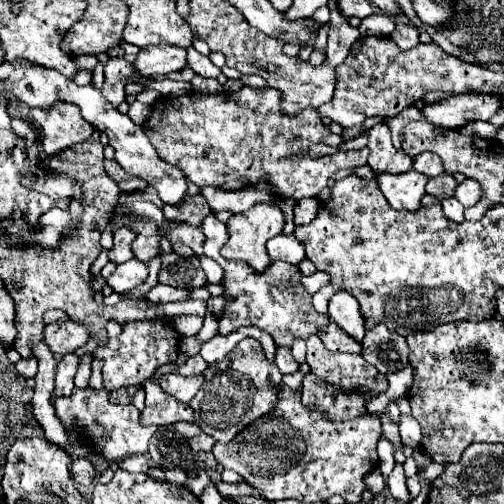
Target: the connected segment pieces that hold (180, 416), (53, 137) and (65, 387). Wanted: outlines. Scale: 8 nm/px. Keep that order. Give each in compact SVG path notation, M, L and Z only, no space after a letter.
M148 379L144 383L146 391L146 407L142 411L142 423L144 425L170 425L178 421L194 421L194 409L190 405L184 405L170 395L166 395L154 379Z
M56 103L52 109L30 109L30 119L42 131L42 147L46 155L60 153L64 147L88 141L96 127L82 119L80 109L72 103Z
M68 353L62 357L62 361L56 367L56 389L54 389L52 399L56 399L58 395L70 395L72 393L78 363L80 363L80 359L74 353Z

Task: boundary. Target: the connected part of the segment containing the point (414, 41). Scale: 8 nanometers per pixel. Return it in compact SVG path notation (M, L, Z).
M398 23L394 33L390 35L402 49L412 49L414 45L418 45L418 29L412 27L412 25L404 25L404 23Z

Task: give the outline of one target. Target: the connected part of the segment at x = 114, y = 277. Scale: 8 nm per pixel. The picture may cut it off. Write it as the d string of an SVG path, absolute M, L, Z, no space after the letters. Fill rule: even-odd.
M132 259L128 263L118 265L116 271L106 281L116 293L126 293L126 291L142 285L146 279L148 279L148 265L140 263L138 259Z

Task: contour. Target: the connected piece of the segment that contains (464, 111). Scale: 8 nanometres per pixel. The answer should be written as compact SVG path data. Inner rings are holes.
M456 95L442 99L434 105L424 105L422 115L434 125L448 129L460 127L472 121L488 121L500 109L500 95Z

